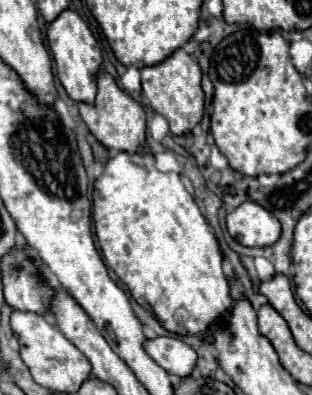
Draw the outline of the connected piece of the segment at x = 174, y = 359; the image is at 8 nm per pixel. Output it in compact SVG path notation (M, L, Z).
M154 337L144 341L146 353L168 373L176 377L186 377L196 365L194 349L178 337Z

